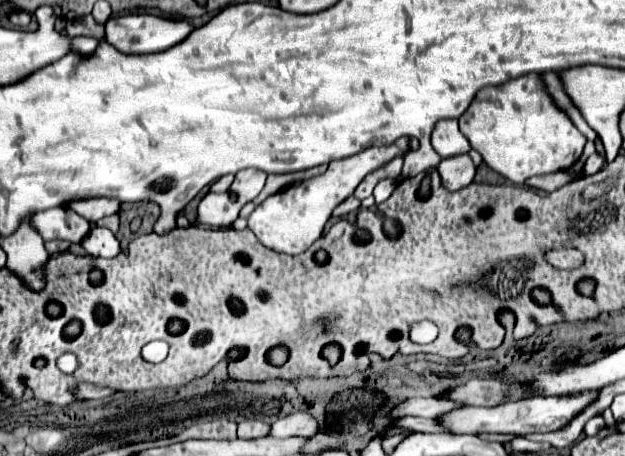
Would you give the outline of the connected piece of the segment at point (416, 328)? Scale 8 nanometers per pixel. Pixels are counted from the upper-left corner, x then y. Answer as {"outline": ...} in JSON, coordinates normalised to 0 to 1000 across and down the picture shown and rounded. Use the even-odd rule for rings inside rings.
{"outline":[[[672,704],[659,713],[656,721],[656,743],[666,752],[688,752],[698,739],[698,717],[688,704]]]}

